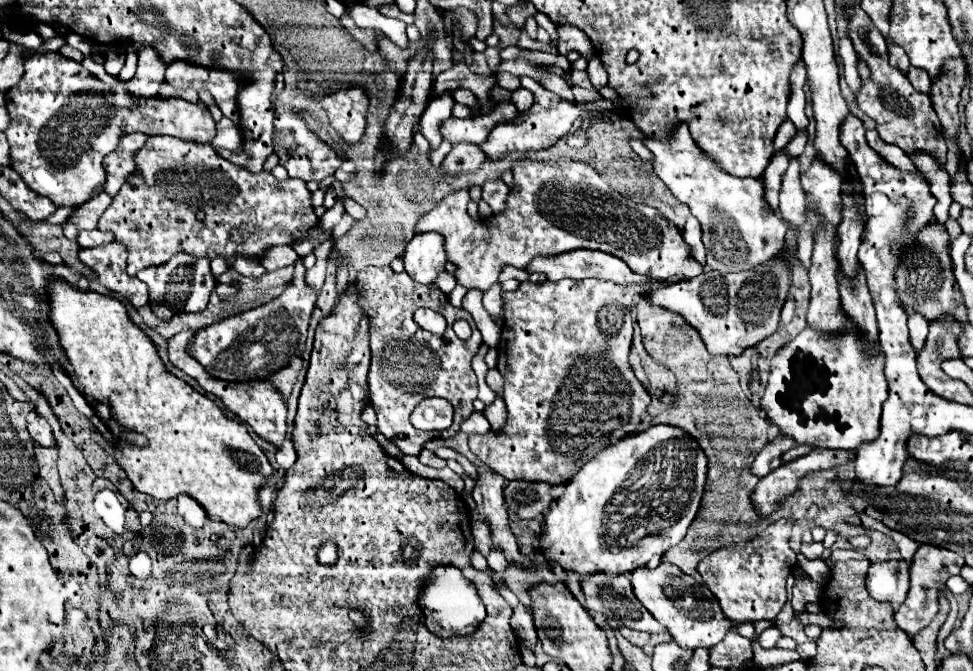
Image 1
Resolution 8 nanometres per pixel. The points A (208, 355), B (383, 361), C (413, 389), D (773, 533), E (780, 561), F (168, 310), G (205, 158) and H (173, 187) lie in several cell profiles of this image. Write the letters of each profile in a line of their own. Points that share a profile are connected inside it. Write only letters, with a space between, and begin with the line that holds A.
A
B C
D E
F
G H

